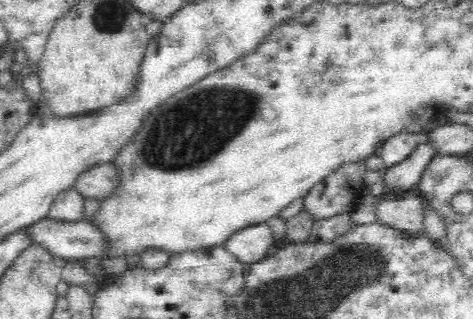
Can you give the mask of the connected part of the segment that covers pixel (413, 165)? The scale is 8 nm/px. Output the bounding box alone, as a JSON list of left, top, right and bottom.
[382,140,436,194]

